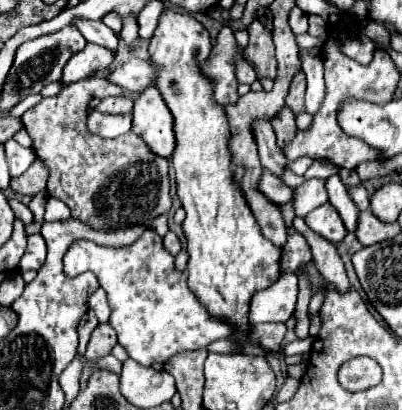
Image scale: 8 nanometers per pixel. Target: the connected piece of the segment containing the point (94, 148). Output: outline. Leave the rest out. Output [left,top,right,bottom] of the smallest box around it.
[21,77,171,229]

